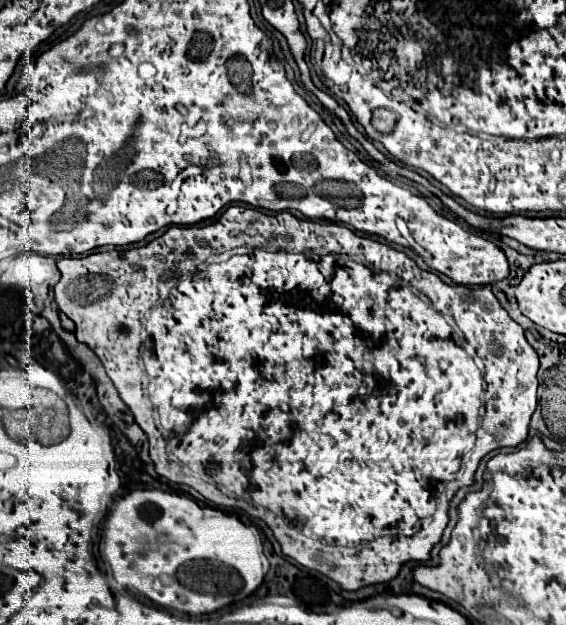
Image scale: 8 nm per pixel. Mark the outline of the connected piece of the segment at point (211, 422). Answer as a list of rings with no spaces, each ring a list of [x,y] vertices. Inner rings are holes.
[[[231,206],[231,208],[227,208],[227,212],[225,212],[225,214],[223,214],[223,216],[221,216],[221,218],[219,218],[219,222],[217,222],[217,226],[213,226],[213,228],[215,228],[215,230],[217,230],[217,232],[219,232],[219,234],[221,234],[221,238],[233,238],[233,236],[245,236],[245,238],[243,238],[243,242],[249,242],[249,238],[247,238],[247,236],[249,236],[249,232],[251,232],[251,238],[255,238],[255,234],[253,234],[253,232],[265,232],[265,234],[263,234],[263,238],[265,238],[265,242],[271,242],[271,238],[279,238],[279,242],[285,242],[285,238],[289,238],[289,242],[293,242],[293,244],[295,244],[295,246],[317,246],[317,248],[321,248],[321,250],[317,250],[317,248],[315,248],[315,250],[307,250],[307,252],[289,252],[289,250],[275,250],[275,248],[255,248],[255,250],[253,250],[253,252],[249,252],[249,254],[247,254],[247,256],[231,256],[231,258],[229,258],[229,260],[227,260],[227,262],[221,262],[221,264],[215,264],[215,262],[211,262],[211,264],[209,264],[209,266],[207,266],[207,268],[205,268],[205,270],[203,270],[203,272],[195,272],[195,268],[197,268],[197,228],[183,228],[183,226],[171,226],[171,228],[169,228],[169,230],[167,230],[167,232],[165,232],[165,234],[163,234],[163,236],[159,236],[159,238],[155,238],[155,240],[151,240],[151,242],[149,242],[149,244],[147,244],[147,246],[141,246],[141,248],[133,248],[133,250],[107,250],[107,252],[97,252],[97,254],[89,254],[89,256],[79,256],[79,258],[61,258],[61,260],[59,260],[59,262],[57,262],[57,268],[59,268],[59,272],[61,272],[61,280],[59,280],[59,282],[57,282],[57,286],[55,286],[55,300],[57,300],[57,304],[59,304],[59,310],[61,310],[61,312],[65,312],[65,314],[67,314],[67,316],[69,316],[69,318],[71,318],[71,320],[73,320],[73,322],[75,322],[75,334],[77,334],[77,338],[79,338],[79,340],[81,340],[81,342],[85,342],[85,344],[87,344],[87,346],[91,346],[91,348],[93,348],[93,350],[95,350],[95,354],[97,354],[97,356],[99,356],[99,358],[101,358],[101,362],[103,362],[103,366],[105,366],[105,370],[107,370],[107,374],[109,374],[109,378],[111,378],[111,380],[113,380],[113,384],[115,384],[115,386],[117,386],[117,390],[119,390],[119,396],[121,396],[121,398],[123,398],[123,402],[125,402],[125,404],[127,404],[127,406],[129,406],[129,408],[131,408],[131,412],[133,412],[133,416],[135,416],[135,420],[137,420],[137,424],[139,424],[139,426],[141,426],[141,428],[143,428],[143,430],[145,430],[145,432],[147,432],[147,436],[149,436],[149,454],[151,454],[151,460],[153,460],[153,462],[155,462],[155,468],[157,468],[157,472],[159,472],[159,474],[161,474],[161,476],[165,476],[165,478],[167,478],[167,480],[171,480],[171,482],[179,482],[179,484],[187,484],[187,486],[191,486],[191,488],[195,488],[195,490],[197,490],[197,492],[201,492],[201,494],[203,494],[203,496],[205,496],[205,498],[207,498],[207,500],[209,500],[209,502],[213,502],[213,504],[217,504],[217,506],[237,506],[237,508],[243,508],[243,510],[245,510],[245,512],[249,512],[249,514],[251,514],[251,516],[255,516],[255,518],[261,518],[261,520],[265,520],[265,522],[267,522],[267,524],[269,524],[269,528],[271,528],[271,530],[273,530],[273,534],[275,534],[275,538],[277,538],[277,540],[279,540],[279,544],[281,544],[281,548],[283,548],[283,554],[287,554],[287,556],[291,556],[291,558],[293,558],[293,560],[295,560],[295,562],[299,562],[299,564],[301,564],[301,566],[305,566],[305,568],[311,568],[311,570],[317,570],[317,572],[321,572],[321,574],[325,574],[325,576],[327,576],[327,578],[331,578],[331,580],[335,580],[335,582],[337,582],[337,584],[339,584],[339,586],[341,586],[341,588],[343,588],[343,590],[359,590],[359,588],[363,588],[363,586],[369,586],[369,584],[379,584],[379,582],[387,582],[387,580],[391,580],[391,578],[395,578],[395,576],[397,576],[397,572],[399,572],[399,568],[401,568],[401,564],[403,564],[403,562],[409,562],[409,560],[415,560],[415,562],[425,562],[425,560],[429,560],[429,552],[431,552],[431,548],[433,548],[433,544],[437,544],[437,542],[439,542],[439,538],[441,538],[441,532],[443,532],[443,530],[445,530],[445,526],[447,526],[447,504],[449,504],[449,500],[451,500],[451,496],[453,496],[453,494],[455,494],[455,492],[457,492],[457,490],[459,490],[459,488],[461,488],[461,486],[469,486],[469,484],[471,484],[471,482],[473,482],[473,474],[475,474],[475,470],[477,470],[477,464],[479,464],[479,462],[481,462],[481,458],[483,458],[483,456],[485,456],[485,454],[489,454],[489,452],[491,452],[491,450],[495,450],[495,448],[505,448],[505,446],[517,446],[517,444],[521,444],[521,442],[523,442],[523,440],[525,440],[525,438],[527,438],[527,432],[529,432],[529,420],[531,420],[531,416],[533,416],[533,412],[535,412],[535,404],[537,404],[537,370],[539,370],[539,358],[537,358],[537,352],[535,352],[535,350],[533,350],[533,348],[531,348],[531,346],[529,346],[529,342],[527,342],[527,340],[525,340],[525,332],[523,332],[523,328],[521,328],[521,326],[519,326],[519,324],[517,324],[517,322],[515,322],[515,320],[511,320],[511,318],[509,318],[509,314],[507,314],[507,312],[505,312],[505,308],[503,308],[503,306],[501,306],[501,304],[499,304],[499,300],[497,300],[497,298],[495,298],[495,294],[493,294],[493,292],[491,292],[491,290],[489,290],[489,288],[469,288],[469,286],[457,286],[457,284],[445,284],[445,282],[443,282],[443,280],[441,280],[441,278],[439,278],[439,276],[437,276],[437,274],[433,274],[433,272],[425,272],[425,270],[419,270],[419,268],[417,268],[417,264],[415,264],[415,262],[413,262],[413,260],[411,260],[411,258],[409,258],[409,256],[407,256],[407,254],[403,254],[403,252],[399,252],[399,250],[395,250],[395,248],[391,248],[391,246],[389,246],[389,244],[381,244],[381,242],[375,242],[375,240],[371,240],[371,238],[363,238],[363,236],[359,236],[359,234],[355,234],[355,232],[353,232],[353,230],[349,230],[349,227],[347,227],[347,226],[345,226],[345,225],[343,225],[343,224],[339,224],[339,223],[337,223],[337,222],[329,222],[329,223],[326,223],[326,224],[319,224],[319,222],[315,222],[315,221],[313,221],[313,220],[310,220],[310,219],[304,219],[304,220],[301,220],[301,218],[297,218],[297,216],[293,216],[293,214],[291,214],[291,212],[289,212],[289,211],[287,211],[287,210],[286,210],[286,211],[282,211],[282,212],[277,212],[277,214],[263,214],[263,212],[259,212],[259,210],[255,210],[255,208],[247,208],[247,206]],[[173,278],[177,278],[177,282],[173,282],[173,286],[167,286],[167,282],[169,282],[169,280],[173,280]],[[177,284],[187,284],[187,288],[195,288],[195,290],[187,290],[187,292],[197,292],[197,296],[189,296],[189,294],[187,294],[187,296],[181,296],[181,300],[185,300],[185,302],[187,302],[187,300],[189,300],[189,302],[191,302],[191,300],[195,300],[195,302],[197,302],[197,304],[195,304],[195,310],[193,310],[193,312],[197,312],[197,314],[195,314],[195,316],[185,316],[185,314],[179,314],[179,312],[177,312],[177,308],[175,308],[175,300],[177,300],[177,298],[175,298],[175,294],[177,294],[177,292],[175,292],[175,286],[177,286]],[[163,288],[167,288],[167,294],[161,294],[161,300],[159,300],[159,292],[161,292],[161,290],[163,290]],[[153,306],[155,306],[155,310],[161,310],[161,320],[163,320],[163,324],[165,324],[165,326],[161,326],[161,320],[149,320],[149,310],[151,310],[151,308],[153,308]],[[443,312],[445,312],[445,314],[451,314],[451,316],[453,316],[453,320],[455,320],[455,322],[457,322],[457,326],[461,326],[461,332],[463,332],[463,334],[465,334],[465,340],[467,340],[467,342],[469,342],[469,344],[471,344],[471,346],[473,346],[473,348],[475,348],[475,350],[477,350],[477,354],[479,354],[479,358],[481,358],[481,362],[483,362],[483,366],[481,366],[481,370],[477,370],[477,364],[475,364],[475,362],[473,362],[473,358],[469,358],[469,354],[465,354],[465,348],[463,348],[463,346],[457,346],[457,338],[453,338],[453,326],[449,326],[449,318],[445,318],[445,314],[443,314]],[[483,382],[487,382],[487,392],[485,392],[485,410],[487,410],[487,412],[485,412],[485,418],[483,418],[483,422],[481,422],[481,418],[479,418],[479,406],[481,406],[481,394],[483,394]],[[291,400],[299,400],[299,402],[301,402],[301,410],[299,410],[299,414],[297,414],[297,416],[295,416],[295,414],[293,414],[293,410],[291,410]],[[479,424],[481,424],[481,428],[483,428],[483,434],[481,434],[481,436],[479,436],[479,438],[477,438],[477,428],[479,428]],[[207,480],[213,480],[213,482],[217,482],[217,484],[219,484],[219,486],[225,486],[225,488],[227,488],[227,490],[231,490],[231,491],[230,491],[230,493],[231,493],[231,492],[233,492],[233,493],[231,493],[231,494],[228,494],[228,495],[230,495],[230,496],[231,496],[231,497],[232,497],[232,496],[234,496],[234,494],[235,494],[235,496],[237,496],[237,498],[229,498],[229,496],[225,496],[225,494],[223,494],[223,492],[221,492],[221,490],[219,490],[219,488],[217,488],[217,486],[215,486],[215,484],[213,484],[213,482],[207,482]],[[275,512],[277,512],[277,514],[279,514],[279,512],[283,512],[283,514],[285,514],[285,516],[287,516],[287,518],[289,518],[289,520],[293,520],[293,522],[299,522],[299,524],[301,524],[301,526],[303,526],[303,530],[309,530],[309,532],[311,532],[311,534],[313,534],[313,536],[315,536],[315,538],[319,538],[319,540],[321,540],[321,542],[327,542],[327,544],[335,544],[335,546],[327,546],[327,544],[325,544],[325,546],[317,546],[317,548],[315,548],[315,544],[313,544],[313,542],[303,542],[303,532],[301,532],[301,530],[299,530],[299,528],[295,528],[295,526],[293,526],[293,524],[289,524],[289,522],[287,522],[287,520],[279,520],[279,516],[277,516],[277,514],[275,514]],[[413,514],[425,514],[425,518],[421,518],[421,520],[417,520],[417,522],[419,522],[419,524],[417,524],[417,526],[415,526],[415,528],[413,528],[413,530],[411,530],[411,536],[403,536],[403,534],[407,534],[407,532],[405,532],[405,530],[401,530],[401,528],[393,528],[393,526],[397,526],[397,522],[405,522],[405,518],[413,518]],[[373,530],[389,530],[389,536],[395,536],[395,538],[387,538],[387,542],[377,542],[377,544],[375,544],[375,546],[373,546],[373,548],[371,548],[371,546],[367,546],[367,544],[361,544],[361,542],[367,542],[367,538],[369,538],[369,540],[373,540]]]

